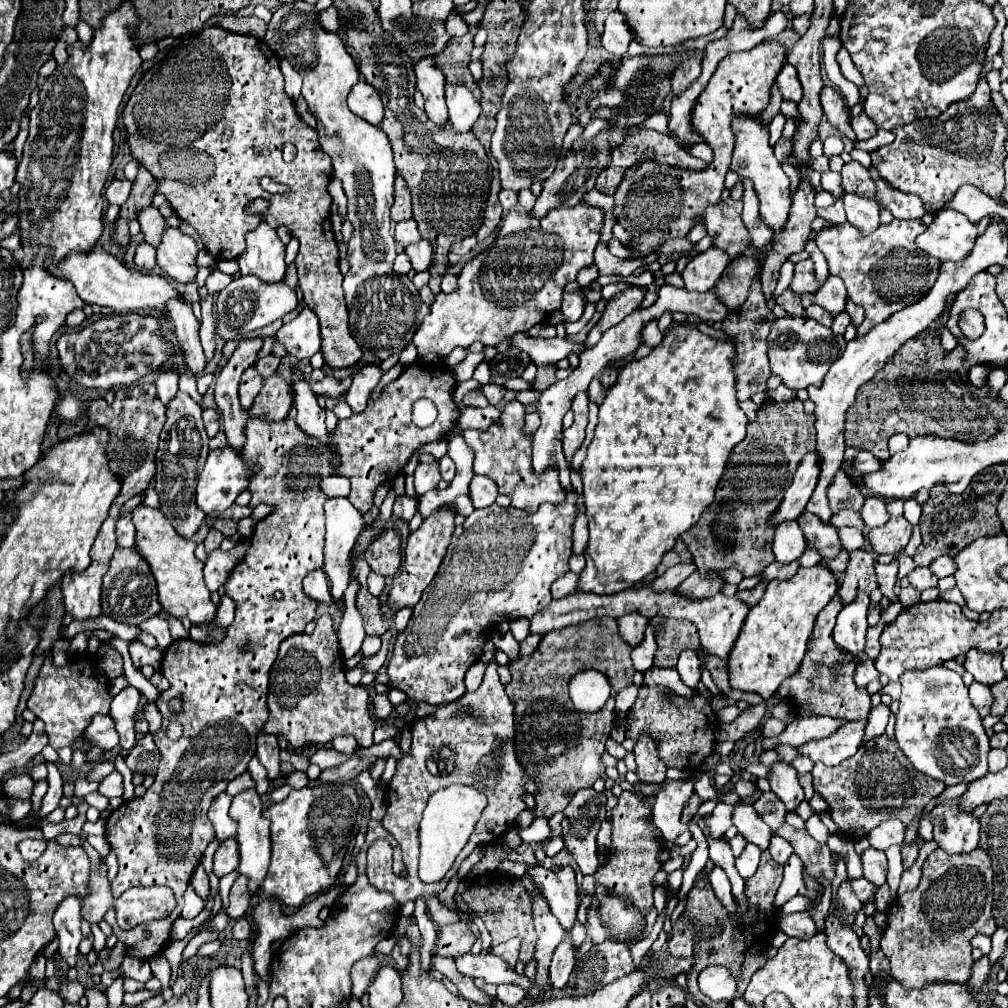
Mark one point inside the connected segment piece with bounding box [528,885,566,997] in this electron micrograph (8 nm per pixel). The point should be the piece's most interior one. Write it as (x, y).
(550, 933)

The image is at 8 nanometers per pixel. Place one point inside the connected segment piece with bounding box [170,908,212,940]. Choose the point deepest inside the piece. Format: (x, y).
(181, 927)

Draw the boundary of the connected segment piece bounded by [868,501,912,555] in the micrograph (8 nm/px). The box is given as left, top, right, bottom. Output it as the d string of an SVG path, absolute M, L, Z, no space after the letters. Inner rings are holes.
M888 501L888 513L890 519L882 527L876 527L870 531L868 541L874 549L874 553L900 553L912 535L912 525L902 515L902 501Z

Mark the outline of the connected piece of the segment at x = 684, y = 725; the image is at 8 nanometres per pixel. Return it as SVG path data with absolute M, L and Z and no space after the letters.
M640 687L638 699L632 705L632 711L628 713L628 731L626 737L638 739L642 733L650 733L654 741L660 741L658 755L668 767L684 769L684 771L696 771L704 759L712 753L712 745L716 743L714 737L714 721L716 713L712 711L710 703L702 695L694 695L690 701L672 695L672 703L666 701L668 691L664 687Z

